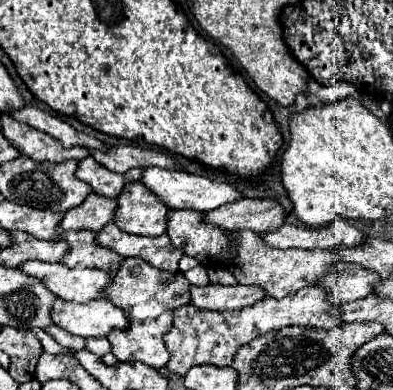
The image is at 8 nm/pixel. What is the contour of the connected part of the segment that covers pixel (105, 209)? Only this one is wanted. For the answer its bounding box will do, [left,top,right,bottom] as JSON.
[62,193,118,231]

